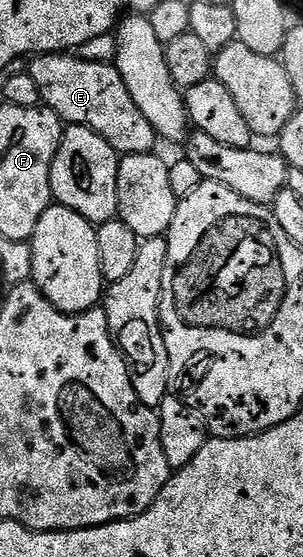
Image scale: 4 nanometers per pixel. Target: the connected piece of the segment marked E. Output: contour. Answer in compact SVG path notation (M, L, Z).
M68 52L36 56L31 62L32 67L27 67L26 73L38 84L41 103L53 110L61 122L98 132L121 156L150 154L157 149L158 136L150 120L134 104L134 96L130 96L130 88L126 88L126 80L122 80L115 65L82 60Z

